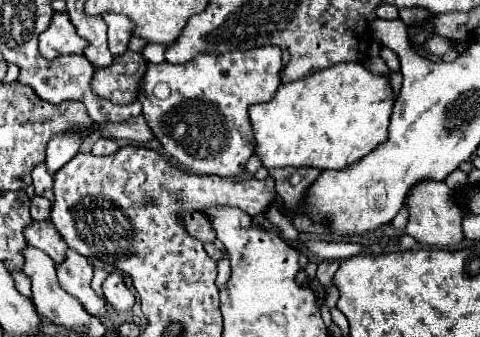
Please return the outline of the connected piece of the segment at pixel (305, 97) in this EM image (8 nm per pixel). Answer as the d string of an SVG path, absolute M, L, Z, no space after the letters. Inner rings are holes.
M338 63L308 77L282 83L276 95L260 105L250 107L250 119L256 139L256 155L266 169L272 167L316 167L316 169L346 169L360 161L388 139L388 125L396 93L390 79L368 71L362 63Z

